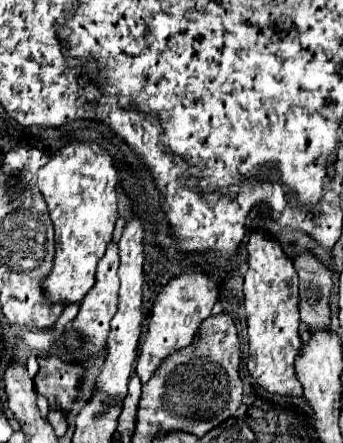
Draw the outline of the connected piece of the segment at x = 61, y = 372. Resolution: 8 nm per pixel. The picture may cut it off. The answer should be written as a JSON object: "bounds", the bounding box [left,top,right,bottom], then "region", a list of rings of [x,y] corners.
{"bounds":[35,356,83,412],"region":[[[39,356],[39,372],[35,376],[37,392],[49,400],[49,404],[59,404],[63,412],[75,402],[79,378],[83,368],[71,362],[63,362],[57,356]]]}

